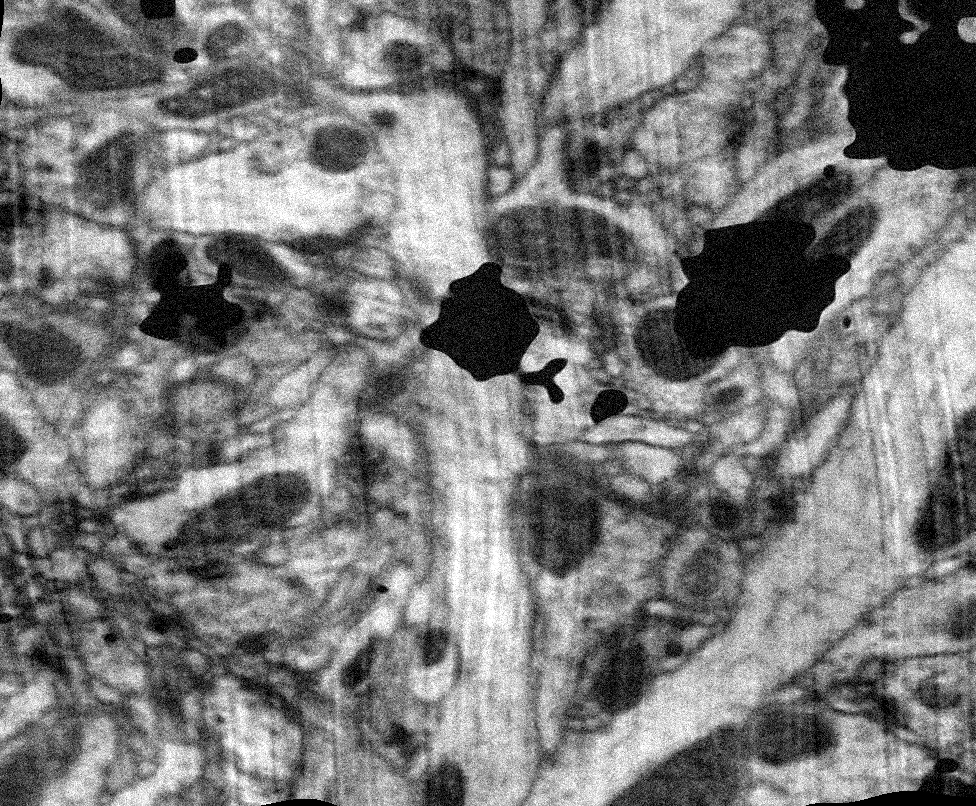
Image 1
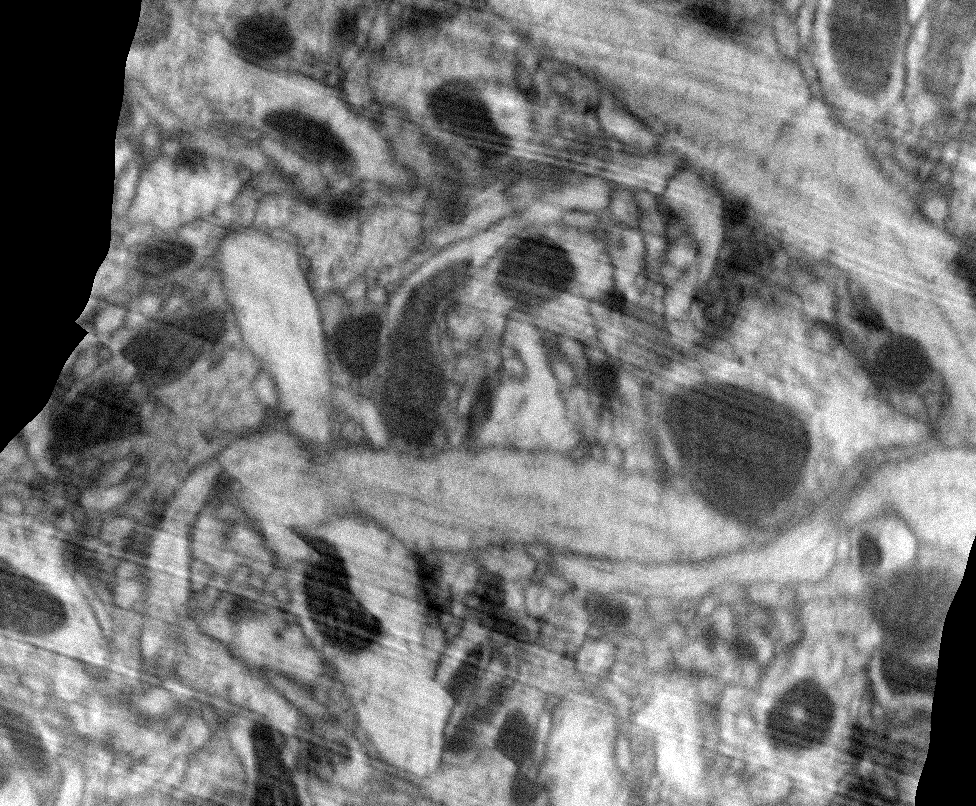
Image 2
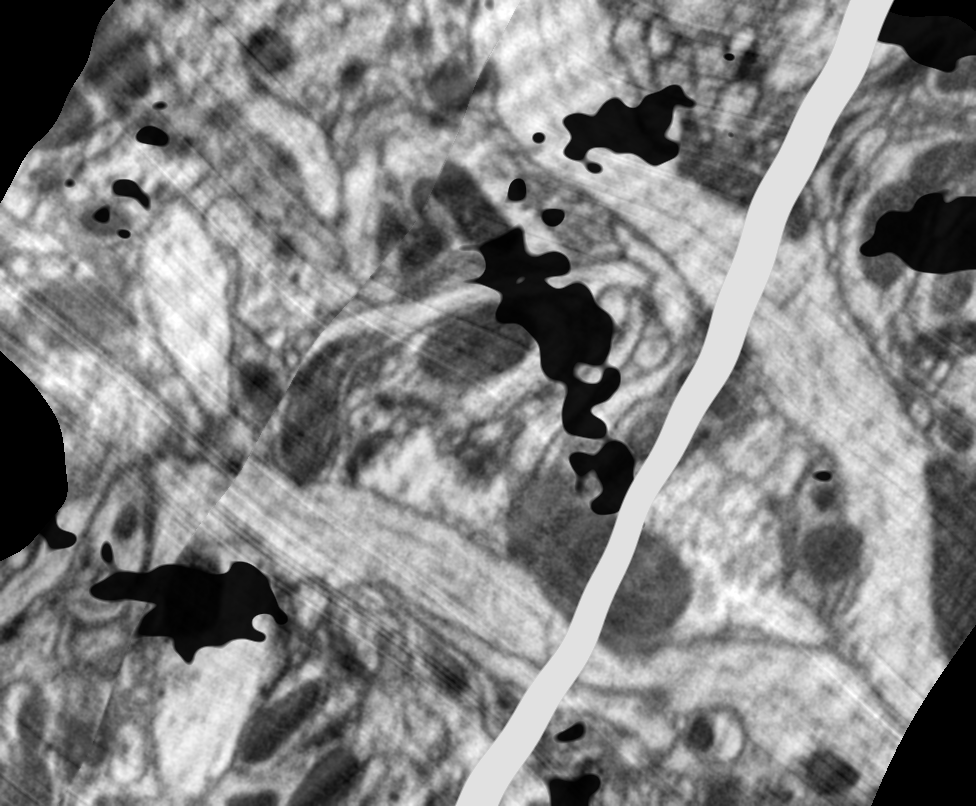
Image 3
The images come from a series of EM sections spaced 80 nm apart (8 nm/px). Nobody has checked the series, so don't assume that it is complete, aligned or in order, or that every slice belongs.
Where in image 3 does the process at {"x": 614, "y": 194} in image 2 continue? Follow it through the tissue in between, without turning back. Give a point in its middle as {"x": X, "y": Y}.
{"x": 614, "y": 302}

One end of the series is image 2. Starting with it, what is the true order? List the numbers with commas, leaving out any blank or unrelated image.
2, 3, 1

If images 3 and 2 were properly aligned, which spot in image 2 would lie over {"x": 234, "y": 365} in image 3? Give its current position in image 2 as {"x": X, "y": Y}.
{"x": 322, "y": 328}

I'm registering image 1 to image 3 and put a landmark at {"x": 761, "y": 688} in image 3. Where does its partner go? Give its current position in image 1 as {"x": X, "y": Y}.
{"x": 491, "y": 691}

